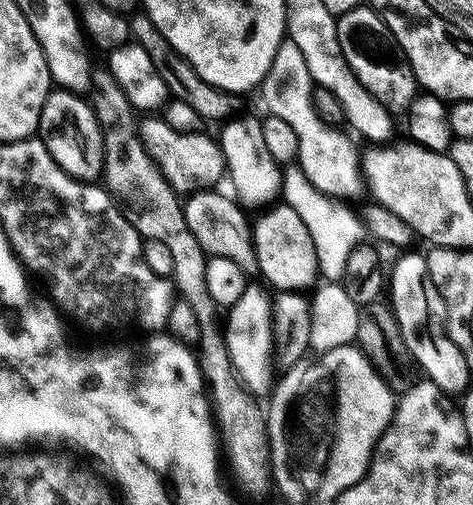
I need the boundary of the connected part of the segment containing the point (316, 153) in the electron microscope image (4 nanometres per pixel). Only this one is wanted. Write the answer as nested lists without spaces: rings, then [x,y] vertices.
[[[281,43],[275,53],[275,61],[271,61],[271,69],[261,82],[259,94],[265,102],[268,114],[287,121],[295,131],[297,138],[296,166],[305,174],[307,181],[315,185],[317,191],[329,195],[338,201],[353,201],[366,190],[367,179],[363,174],[363,159],[357,155],[357,147],[344,134],[344,130],[327,125],[319,117],[313,104],[313,88],[315,84],[307,69],[307,61],[303,61],[303,53],[294,43]]]

